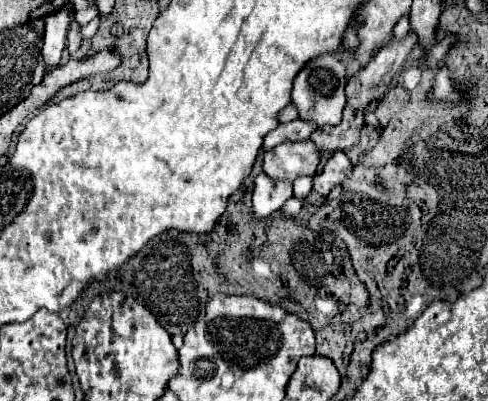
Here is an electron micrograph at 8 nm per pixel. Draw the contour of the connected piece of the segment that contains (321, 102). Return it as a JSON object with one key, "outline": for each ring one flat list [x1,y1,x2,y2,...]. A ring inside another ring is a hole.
{"outline":[[325,54,321,58,315,58,309,62,295,78,293,82,293,94,291,102,299,110,299,118,303,122,313,122,317,128,325,124,339,124,341,122,341,112,345,106,345,66,337,56]]}

